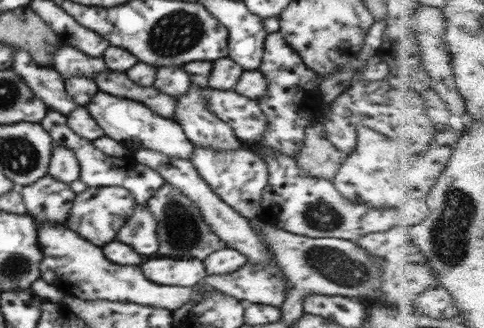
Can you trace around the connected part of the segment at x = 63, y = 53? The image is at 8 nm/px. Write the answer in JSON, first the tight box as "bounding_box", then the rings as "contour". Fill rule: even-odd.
{"bounding_box":[53,43,107,79],"contour":[[[64,43],[54,50],[53,63],[53,67],[64,79],[78,75],[94,79],[94,75],[107,68],[102,59],[94,59],[78,48]]]}

